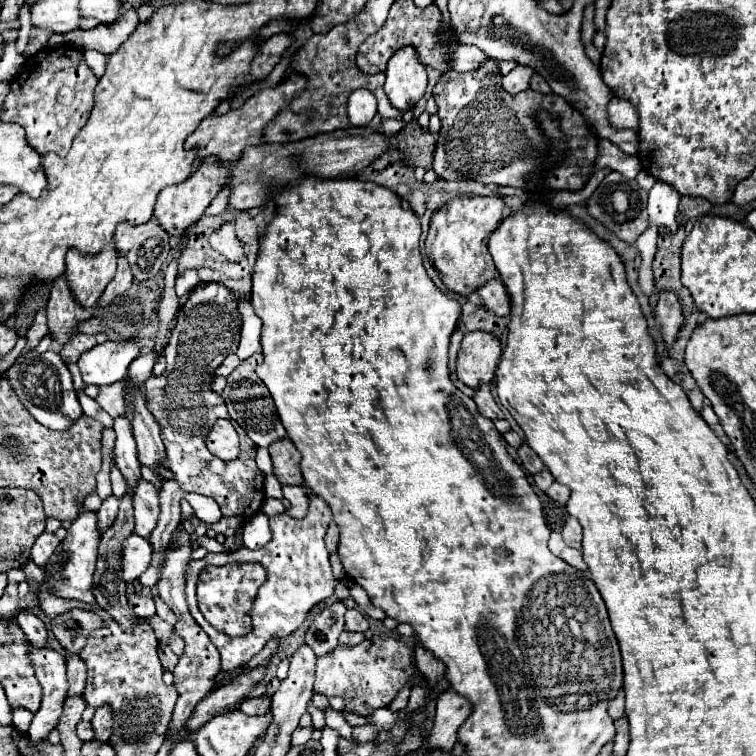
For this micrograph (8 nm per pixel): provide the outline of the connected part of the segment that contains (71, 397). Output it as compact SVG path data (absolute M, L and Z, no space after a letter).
M25 351L25 355L21 355L15 361L15 365L5 373L5 377L15 387L15 393L19 395L19 399L23 399L31 415L49 429L55 429L55 431L69 429L71 423L75 423L83 415L71 383L71 373L67 365L61 361L61 355L53 351L47 351L41 355L37 351Z

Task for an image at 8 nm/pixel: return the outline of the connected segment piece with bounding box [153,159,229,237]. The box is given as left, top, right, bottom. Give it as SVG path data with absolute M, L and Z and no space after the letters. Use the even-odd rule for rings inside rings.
M207 159L187 181L179 183L179 185L165 187L165 189L159 193L153 217L159 221L159 225L161 225L171 237L183 237L183 235L187 233L189 225L193 225L195 221L201 219L201 215L205 213L205 209L209 207L209 203L211 203L211 201L215 199L215 195L225 187L227 175L229 175L229 169L227 169L223 163L219 163L217 159Z

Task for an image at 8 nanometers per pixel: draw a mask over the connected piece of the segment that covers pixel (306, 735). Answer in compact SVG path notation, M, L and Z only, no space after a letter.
M297 727L295 731L293 731L293 747L299 747L299 745L305 745L309 739L311 739L312 731L314 727Z

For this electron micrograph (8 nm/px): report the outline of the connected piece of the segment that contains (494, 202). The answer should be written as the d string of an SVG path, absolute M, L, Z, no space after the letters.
M459 195L433 213L425 251L439 277L451 291L469 297L473 291L477 291L479 285L487 283L487 279L499 277L487 251L487 239L509 213L511 209L503 203L501 197L483 195Z

